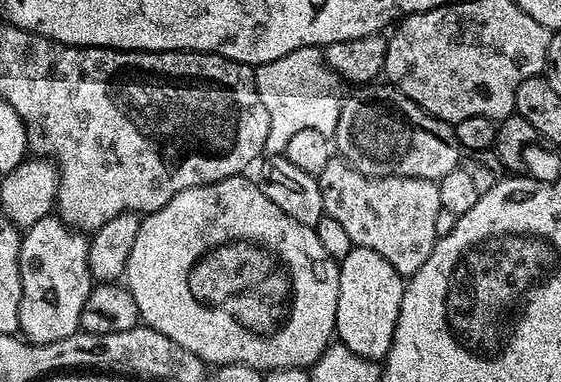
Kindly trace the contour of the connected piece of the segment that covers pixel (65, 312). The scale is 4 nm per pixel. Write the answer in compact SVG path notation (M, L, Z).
M57 214L45 215L36 225L25 228L20 245L20 321L18 331L31 343L64 341L80 330L80 313L84 313L84 301L88 301L92 280L88 269L89 238L83 232L69 227Z

